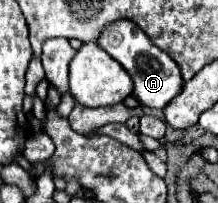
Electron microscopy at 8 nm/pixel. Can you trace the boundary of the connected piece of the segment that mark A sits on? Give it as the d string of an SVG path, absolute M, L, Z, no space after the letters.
M119 20L119 22L111 24L109 28L105 28L101 32L101 38L99 38L97 44L109 56L113 56L127 70L127 74L133 78L133 96L143 106L165 108L181 92L183 78L181 78L181 72L179 72L177 64L173 64L169 54L159 50L155 44L151 44L147 34L139 26L135 26L133 22Z

